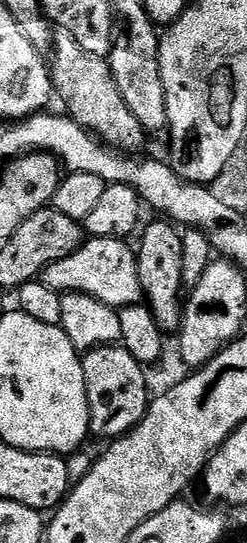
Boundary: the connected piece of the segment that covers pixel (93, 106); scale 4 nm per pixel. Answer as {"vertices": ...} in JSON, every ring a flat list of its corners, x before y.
{"vertices":[[62,32,53,38,53,53,49,58,51,85,56,99,63,101,66,117,73,119,81,128,95,135,100,142,113,150,134,155,139,152,145,139,145,131,121,100,121,92,117,92,117,84,111,75,111,63,107,58,93,56,93,52,85,52,73,36]]}

